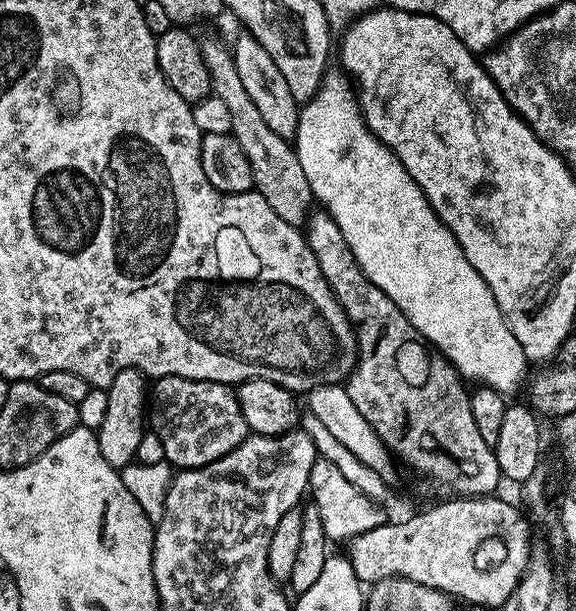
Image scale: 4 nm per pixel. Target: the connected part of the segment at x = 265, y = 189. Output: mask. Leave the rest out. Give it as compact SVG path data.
M203 38L203 59L211 73L211 89L214 97L229 108L229 117L233 119L231 135L241 144L245 157L249 160L249 168L253 168L254 193L262 196L265 204L285 220L285 224L296 228L302 227L309 217L309 211L315 202L313 192L309 188L309 180L301 168L301 160L297 160L297 152L294 145L288 139L277 136L269 124L265 124L261 112L257 112L257 104L249 100L249 92L245 92L243 75L240 63L227 51L223 42L215 38Z

